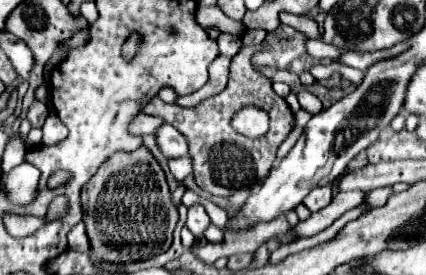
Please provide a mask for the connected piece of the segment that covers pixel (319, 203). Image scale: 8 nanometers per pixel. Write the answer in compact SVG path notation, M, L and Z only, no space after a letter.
M316 187L314 191L310 191L310 195L302 201L312 213L324 209L328 203L332 201L332 187Z

